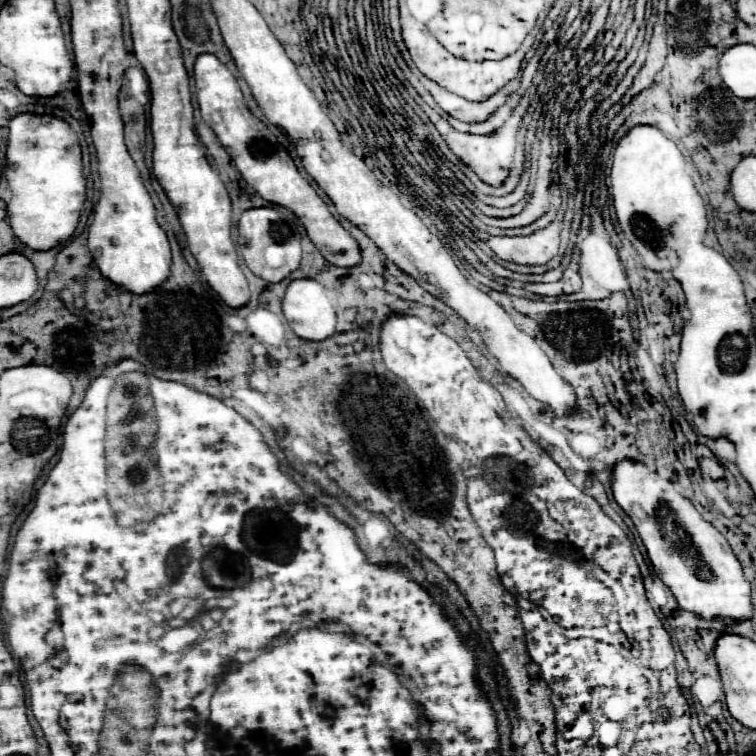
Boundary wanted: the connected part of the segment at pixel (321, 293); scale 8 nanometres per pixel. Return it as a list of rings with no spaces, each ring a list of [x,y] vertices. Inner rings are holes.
[[[296,279],[288,285],[282,311],[292,331],[310,341],[322,341],[336,331],[336,313],[326,297],[326,289],[316,279]]]

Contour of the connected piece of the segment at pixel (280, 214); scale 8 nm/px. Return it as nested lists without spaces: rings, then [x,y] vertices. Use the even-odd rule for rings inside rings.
[[[258,207],[258,209],[248,209],[242,213],[238,221],[238,233],[244,237],[248,247],[240,247],[242,257],[246,259],[246,265],[250,271],[264,281],[270,283],[280,283],[284,277],[288,277],[300,263],[300,233],[296,227],[296,215],[288,209],[282,207]],[[272,245],[280,245],[280,267],[270,267],[266,263],[266,251]]]

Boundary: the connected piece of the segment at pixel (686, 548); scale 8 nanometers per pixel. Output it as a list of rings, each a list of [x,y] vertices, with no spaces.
[[[622,461],[614,467],[614,483],[612,483],[614,499],[618,505],[626,511],[626,515],[636,525],[642,543],[646,545],[648,557],[654,565],[656,575],[664,581],[664,585],[672,591],[672,595],[678,599],[678,605],[706,621],[714,619],[728,619],[734,623],[748,621],[754,617],[754,605],[752,605],[752,587],[750,581],[744,577],[744,569],[736,555],[732,553],[730,543],[724,539],[720,531],[716,531],[708,521],[702,519],[702,515],[696,511],[696,507],[682,497],[670,481],[662,479],[658,473],[650,471],[642,463],[634,461]]]

